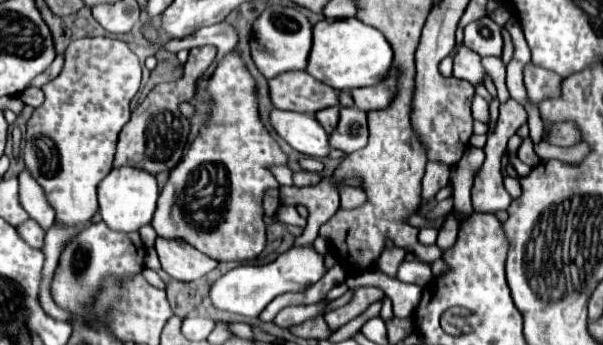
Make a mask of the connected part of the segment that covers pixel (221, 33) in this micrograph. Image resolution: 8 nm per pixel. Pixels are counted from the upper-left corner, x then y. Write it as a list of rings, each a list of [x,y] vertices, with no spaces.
[[[217,23],[211,27],[203,27],[197,33],[183,37],[189,43],[183,43],[179,49],[193,49],[193,47],[203,47],[203,45],[213,45],[217,47],[217,57],[205,73],[197,80],[200,83],[203,80],[208,80],[217,69],[217,65],[221,63],[221,59],[237,45],[237,35],[233,31],[233,27],[229,23]]]

